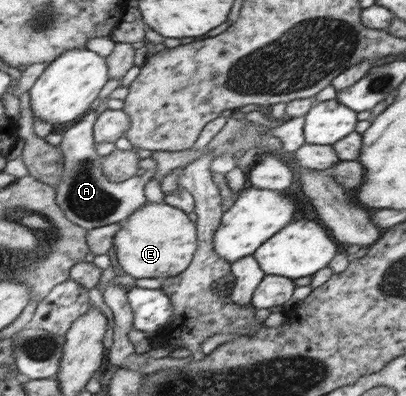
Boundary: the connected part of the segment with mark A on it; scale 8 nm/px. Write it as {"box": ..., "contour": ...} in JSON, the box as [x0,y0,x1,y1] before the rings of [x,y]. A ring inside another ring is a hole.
{"box":[57,110,155,230],"contour":[[[95,110],[88,112],[63,133],[64,139],[59,145],[64,152],[65,166],[57,185],[57,202],[70,221],[87,230],[124,222],[141,209],[147,203],[144,187],[155,175],[154,170],[147,170],[141,176],[114,182],[104,173],[103,156],[96,151],[95,140],[95,123],[100,114]]]}

